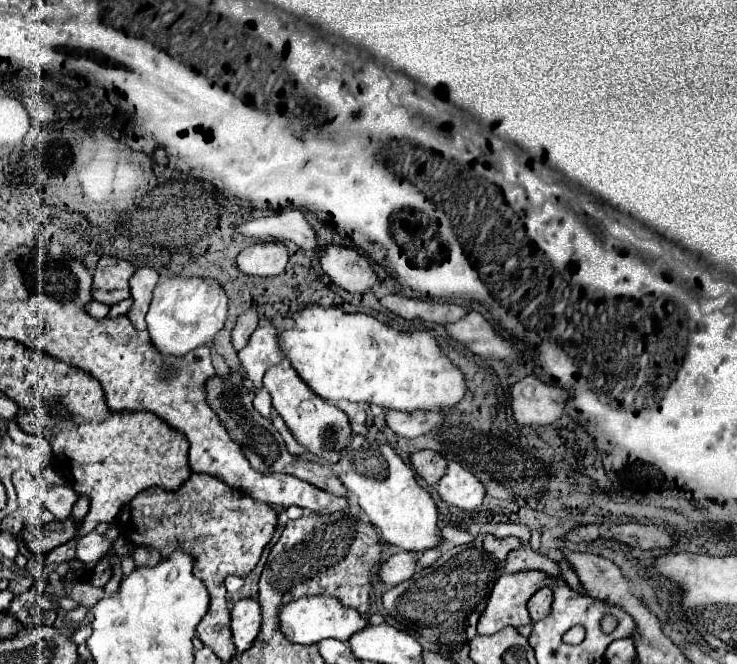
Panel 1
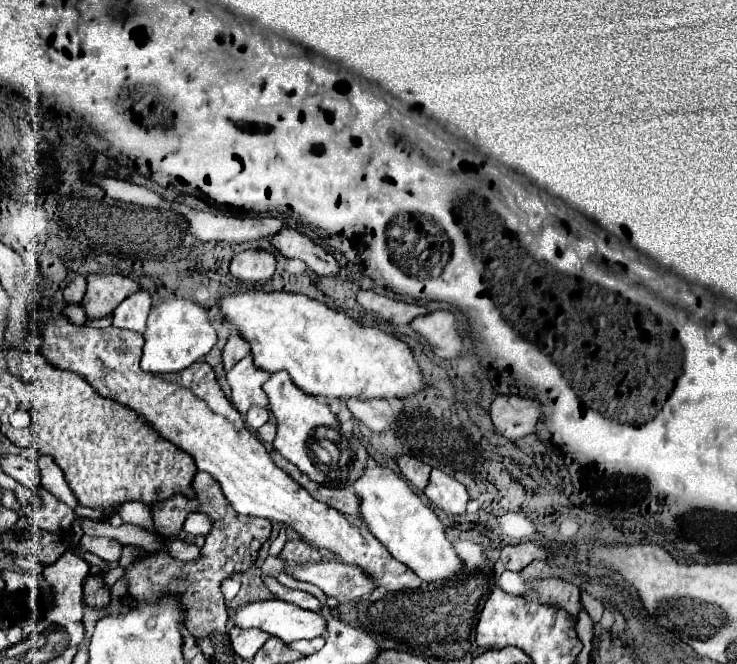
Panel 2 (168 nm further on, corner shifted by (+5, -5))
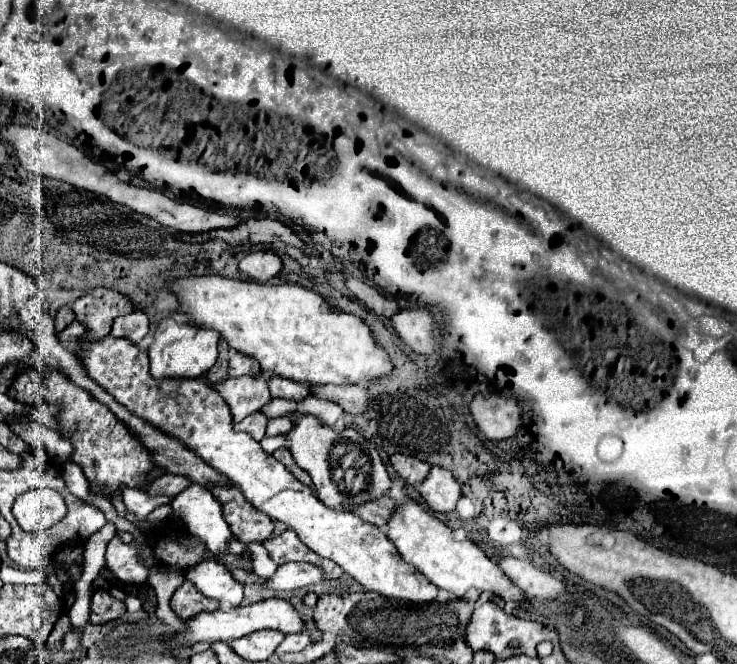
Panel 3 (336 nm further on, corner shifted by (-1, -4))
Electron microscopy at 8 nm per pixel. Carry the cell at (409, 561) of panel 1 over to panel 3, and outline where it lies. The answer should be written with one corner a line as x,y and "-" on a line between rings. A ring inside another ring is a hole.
284,563
278,567
278,571
266,583
266,587
274,591
286,591
286,589
300,589
306,585
324,583
324,581
326,581
324,571
312,563

